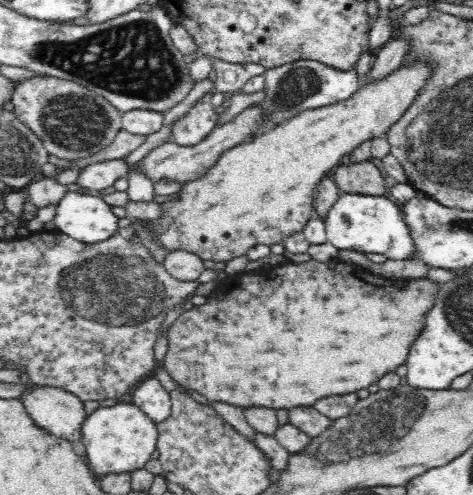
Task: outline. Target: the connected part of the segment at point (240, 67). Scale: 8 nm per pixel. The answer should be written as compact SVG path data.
M213 58L211 63L216 70L214 92L240 93L243 84L255 76L264 75L268 70L261 64L250 62L248 64L234 64Z

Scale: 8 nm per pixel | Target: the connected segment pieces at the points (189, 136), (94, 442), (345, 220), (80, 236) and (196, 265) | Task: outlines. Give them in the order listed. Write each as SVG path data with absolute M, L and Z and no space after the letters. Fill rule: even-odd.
M206 93L203 98L188 112L186 118L174 124L171 137L172 142L180 146L195 146L200 144L212 134L217 126L217 112L210 103L211 93Z
M120 402L110 407L99 407L87 416L82 425L82 442L79 448L85 451L89 466L94 474L102 477L110 473L131 472L144 469L144 465L152 458L152 452L157 449L159 428L145 412L142 412L134 403Z
M341 194L337 203L330 209L325 220L327 242L338 250L351 250L362 254L381 254L388 260L416 260L420 252L416 251L413 236L405 223L397 202L388 196L364 196L358 194Z
M77 190L59 200L53 223L55 230L84 244L100 244L118 234L119 219L101 196Z
M174 250L166 254L163 267L176 279L186 282L195 281L207 268L204 260L186 250Z

